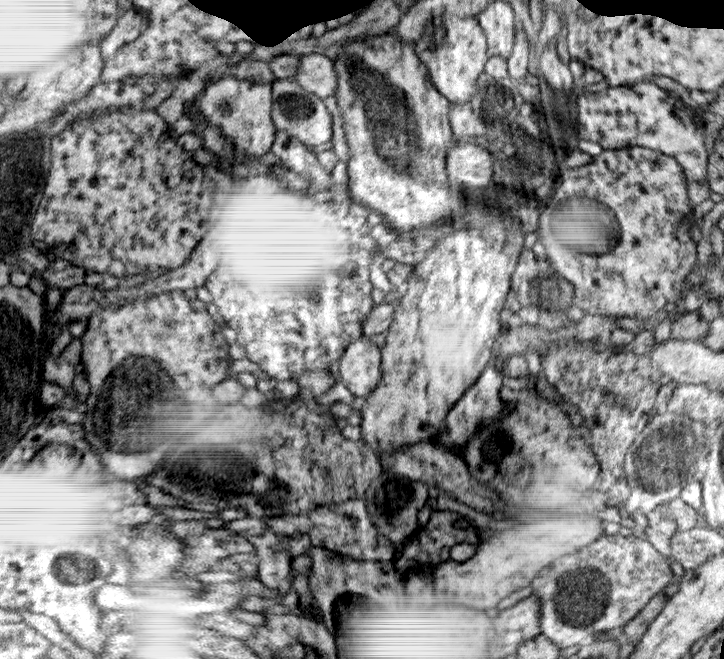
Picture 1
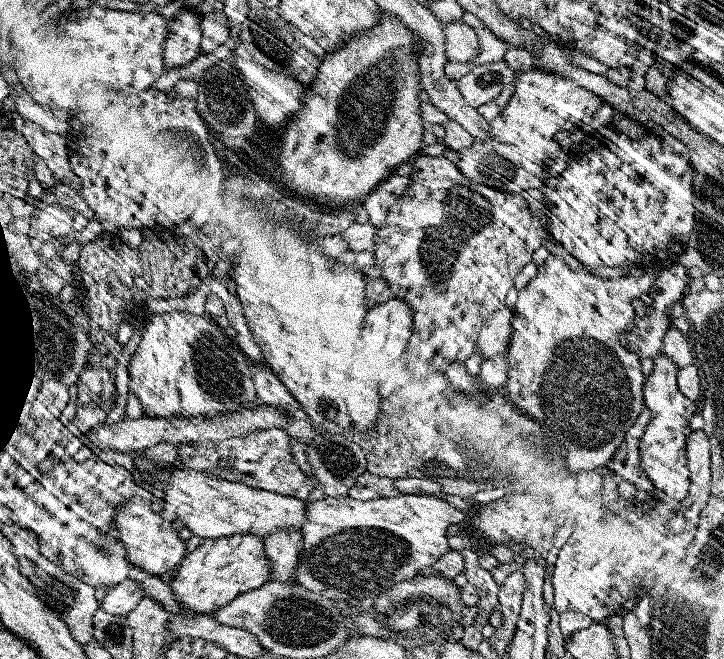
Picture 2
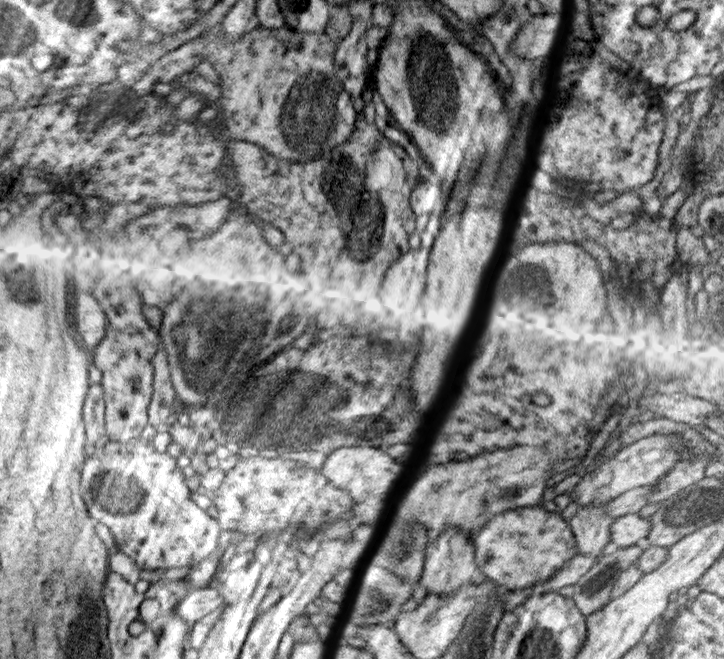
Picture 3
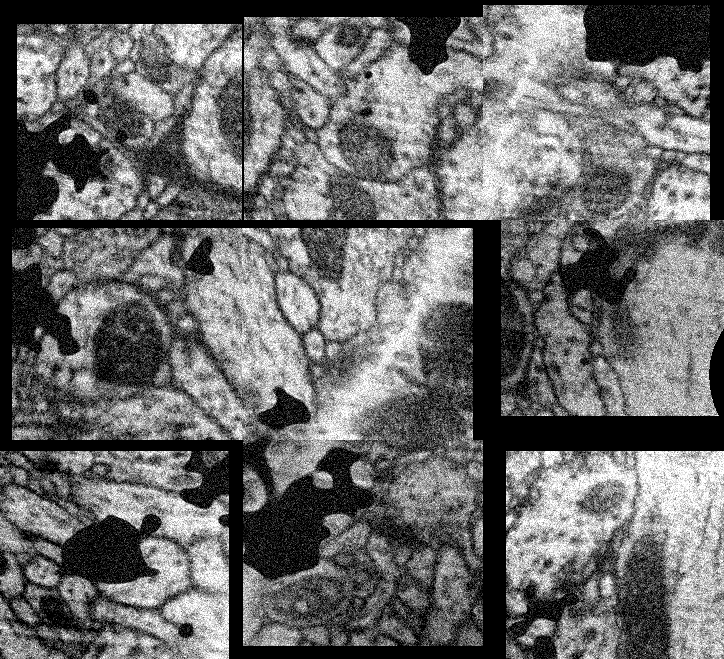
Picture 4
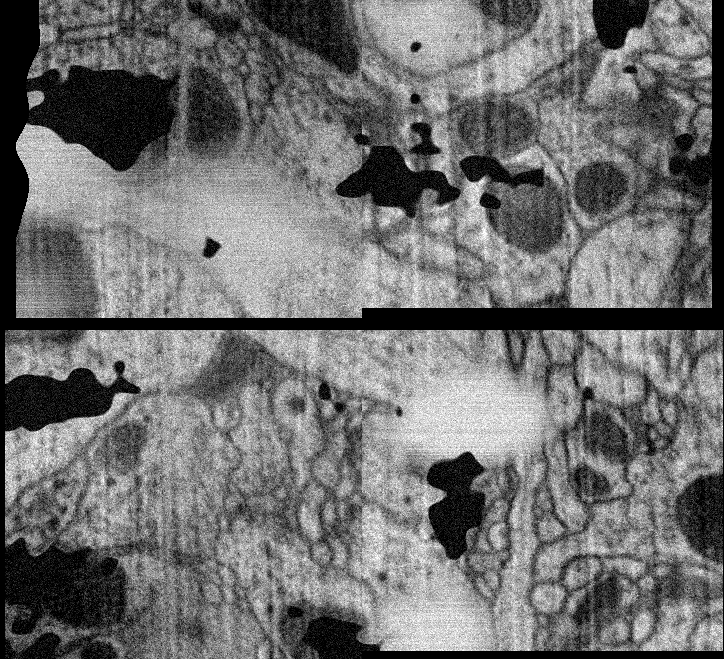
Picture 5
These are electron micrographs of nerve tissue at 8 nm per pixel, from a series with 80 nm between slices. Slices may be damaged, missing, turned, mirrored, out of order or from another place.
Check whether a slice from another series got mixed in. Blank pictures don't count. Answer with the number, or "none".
5

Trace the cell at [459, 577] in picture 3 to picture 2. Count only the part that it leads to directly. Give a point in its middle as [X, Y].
[282, 545]

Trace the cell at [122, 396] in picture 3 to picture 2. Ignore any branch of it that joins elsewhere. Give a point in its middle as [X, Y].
[663, 444]

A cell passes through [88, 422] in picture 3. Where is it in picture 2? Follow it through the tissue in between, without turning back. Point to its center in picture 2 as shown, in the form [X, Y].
[697, 454]

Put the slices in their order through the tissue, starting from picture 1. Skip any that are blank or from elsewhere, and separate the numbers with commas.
1, 2, 4, 3

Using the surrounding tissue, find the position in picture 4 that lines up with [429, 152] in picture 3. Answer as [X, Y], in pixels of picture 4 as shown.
[256, 186]

